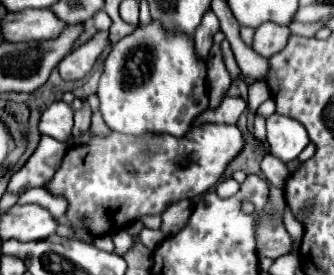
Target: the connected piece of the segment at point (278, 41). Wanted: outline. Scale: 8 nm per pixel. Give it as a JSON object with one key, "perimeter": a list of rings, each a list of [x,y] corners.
{"perimeter":[[[262,24],[254,32],[254,46],[252,48],[260,56],[270,58],[270,56],[274,56],[276,52],[280,52],[286,46],[288,36],[290,36],[288,28],[280,28],[278,24]]]}

